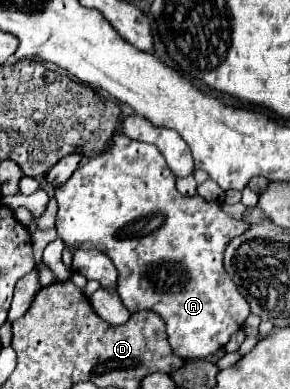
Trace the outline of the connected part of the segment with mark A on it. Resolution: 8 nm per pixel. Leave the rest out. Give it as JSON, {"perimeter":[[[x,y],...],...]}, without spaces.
{"perimeter":[[[115,133],[112,138],[112,145],[109,151],[97,155],[97,157],[91,157],[87,159],[85,165],[81,165],[71,177],[69,181],[65,181],[63,185],[55,187],[55,199],[59,203],[59,211],[57,211],[57,221],[55,221],[55,227],[57,227],[57,233],[59,237],[65,241],[67,247],[73,247],[73,249],[99,249],[103,253],[107,253],[111,257],[111,261],[115,263],[117,267],[117,273],[119,273],[119,283],[117,283],[117,293],[123,301],[123,305],[135,313],[135,311],[141,311],[141,309],[151,309],[155,313],[159,313],[167,325],[167,335],[169,335],[169,343],[173,347],[173,351],[183,357],[183,359],[203,359],[207,355],[213,355],[217,349],[225,347],[227,341],[231,339],[231,335],[235,331],[239,331],[249,315],[249,303],[245,301],[245,297],[237,291],[237,287],[233,285],[231,277],[227,275],[225,267],[223,267],[223,253],[225,253],[225,247],[229,245],[229,241],[233,237],[239,237],[239,233],[245,233],[247,227],[251,227],[247,221],[243,219],[237,219],[237,217],[231,217],[227,213],[223,213],[221,209],[221,203],[209,203],[205,201],[203,197],[183,197],[181,193],[177,193],[175,189],[175,177],[173,173],[169,171],[169,167],[165,165],[165,159],[161,157],[159,149],[155,145],[149,145],[149,143],[141,143],[141,141],[133,141],[129,137],[125,137],[123,133]]]}

